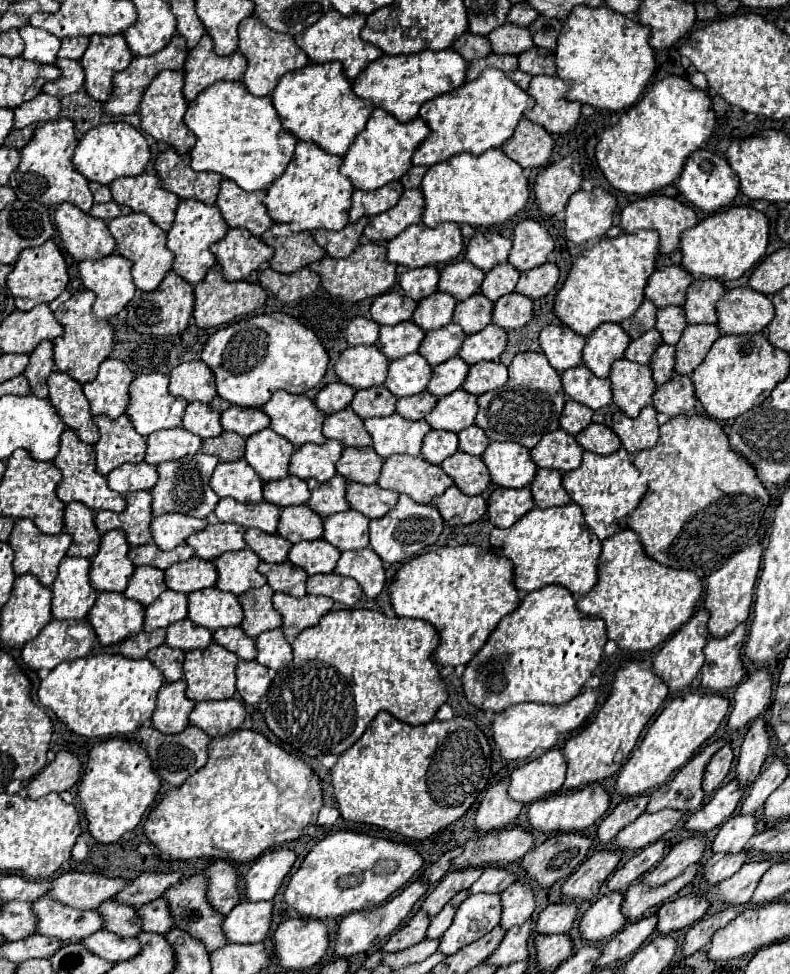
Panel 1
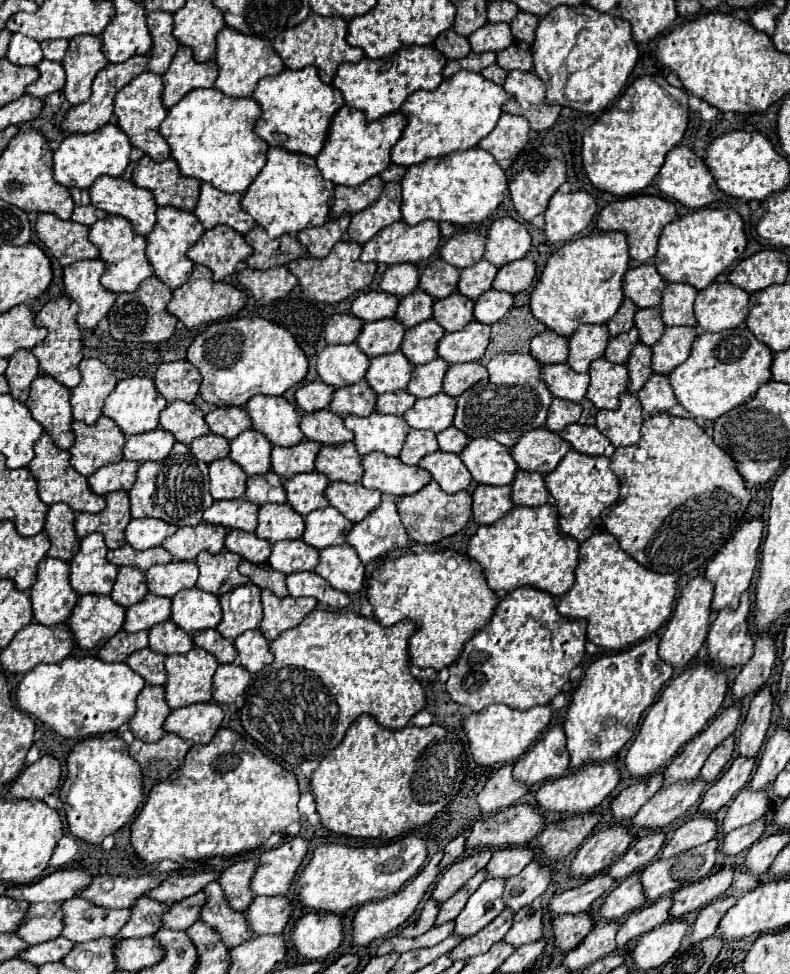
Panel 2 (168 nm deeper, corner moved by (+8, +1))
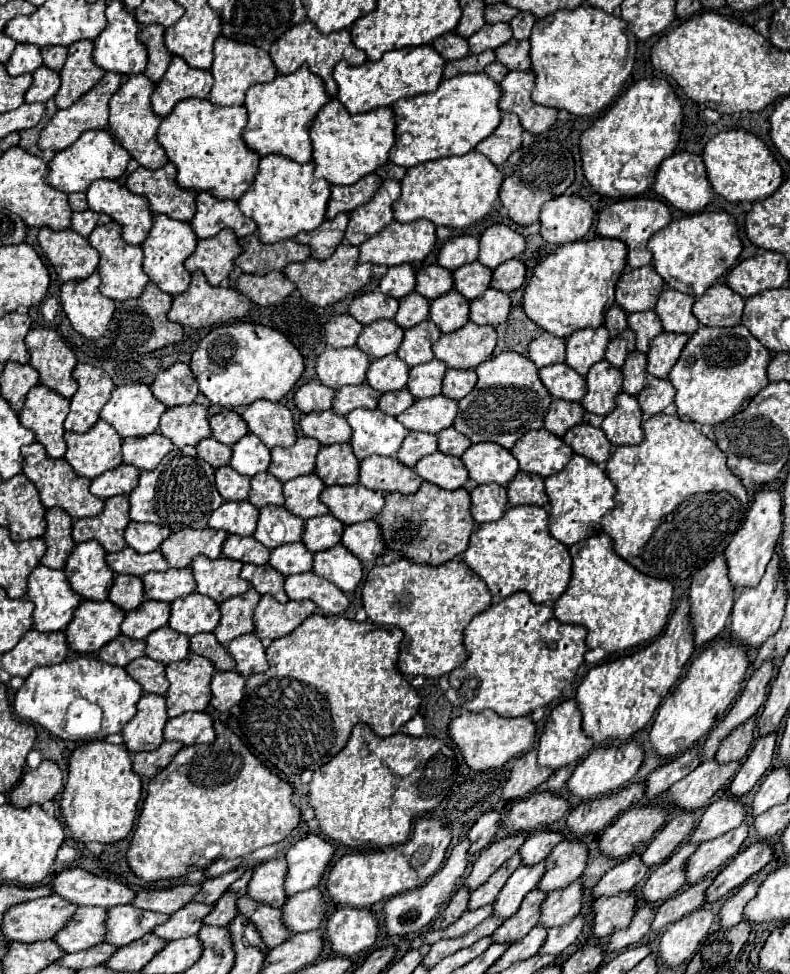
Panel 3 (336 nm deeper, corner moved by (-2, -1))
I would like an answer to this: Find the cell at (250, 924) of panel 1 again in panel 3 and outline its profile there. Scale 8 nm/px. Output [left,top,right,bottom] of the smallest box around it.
[281,888,329,932]

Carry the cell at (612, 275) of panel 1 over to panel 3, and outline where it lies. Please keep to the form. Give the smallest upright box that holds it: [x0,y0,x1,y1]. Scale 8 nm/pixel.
[523,236,627,338]

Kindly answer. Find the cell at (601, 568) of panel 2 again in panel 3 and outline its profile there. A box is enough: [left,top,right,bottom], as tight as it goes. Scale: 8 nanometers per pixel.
[555,532,673,652]

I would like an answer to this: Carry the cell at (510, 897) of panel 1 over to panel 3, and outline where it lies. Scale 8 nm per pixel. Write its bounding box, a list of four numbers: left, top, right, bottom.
[537,840,587,894]

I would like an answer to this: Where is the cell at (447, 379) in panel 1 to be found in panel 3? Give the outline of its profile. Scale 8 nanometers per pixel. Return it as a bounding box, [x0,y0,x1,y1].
[407,360,447,398]

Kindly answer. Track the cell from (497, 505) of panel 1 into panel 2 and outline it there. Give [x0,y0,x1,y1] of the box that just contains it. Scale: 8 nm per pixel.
[473,484,511,524]

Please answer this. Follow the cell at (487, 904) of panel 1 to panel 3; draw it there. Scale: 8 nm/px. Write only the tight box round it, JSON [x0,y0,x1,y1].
[491,862,543,920]

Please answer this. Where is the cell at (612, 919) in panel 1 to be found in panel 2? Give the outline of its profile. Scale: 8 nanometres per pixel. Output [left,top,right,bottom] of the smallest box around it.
[601,872,645,920]

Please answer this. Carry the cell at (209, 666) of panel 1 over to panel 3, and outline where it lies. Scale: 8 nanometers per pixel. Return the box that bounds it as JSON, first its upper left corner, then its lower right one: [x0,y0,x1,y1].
[167,654,215,718]

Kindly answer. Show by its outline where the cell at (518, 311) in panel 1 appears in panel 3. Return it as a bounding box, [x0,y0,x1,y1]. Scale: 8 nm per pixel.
[471,288,511,325]

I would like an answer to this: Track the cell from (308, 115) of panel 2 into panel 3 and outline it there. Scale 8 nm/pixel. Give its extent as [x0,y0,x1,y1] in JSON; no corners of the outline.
[243,68,331,162]

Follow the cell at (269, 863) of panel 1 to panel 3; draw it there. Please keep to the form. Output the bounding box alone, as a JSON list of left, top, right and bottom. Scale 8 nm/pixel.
[285,834,333,896]

